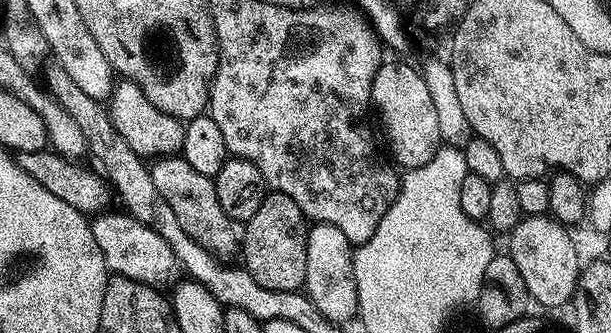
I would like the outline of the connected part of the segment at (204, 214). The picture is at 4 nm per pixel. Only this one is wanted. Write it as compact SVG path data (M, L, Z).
M180 155L154 160L149 174L159 195L163 195L163 200L171 206L175 219L179 219L183 231L187 231L187 235L191 235L191 239L195 239L199 247L218 259L229 259L236 249L238 252L238 230L237 233L233 230L236 229L235 223L227 215L227 211L219 207L219 195L215 195L213 178L195 171L195 167L191 167L191 163L187 163L187 159Z

